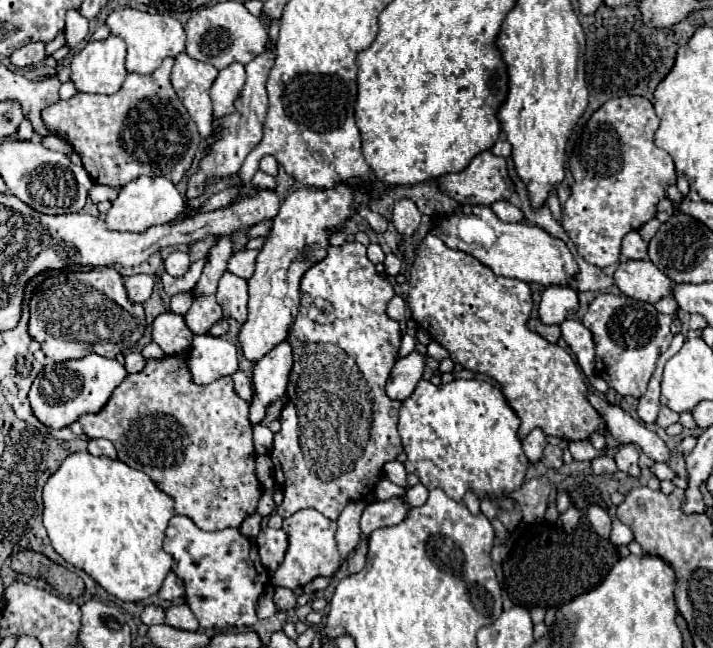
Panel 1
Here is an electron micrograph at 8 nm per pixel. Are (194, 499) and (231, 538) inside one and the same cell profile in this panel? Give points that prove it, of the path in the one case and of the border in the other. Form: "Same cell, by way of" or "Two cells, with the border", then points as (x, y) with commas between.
Two cells, with the border (175, 514), (185, 515), (186, 517), (189, 517), (200, 529), (202, 529), (202, 531), (212, 532), (221, 531), (229, 528), (239, 528)

